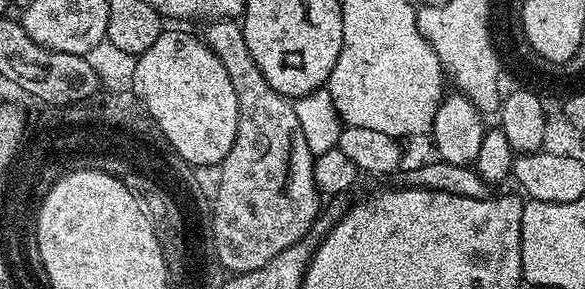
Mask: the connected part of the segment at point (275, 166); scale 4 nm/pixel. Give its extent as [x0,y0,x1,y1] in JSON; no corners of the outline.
[202,18,322,273]

